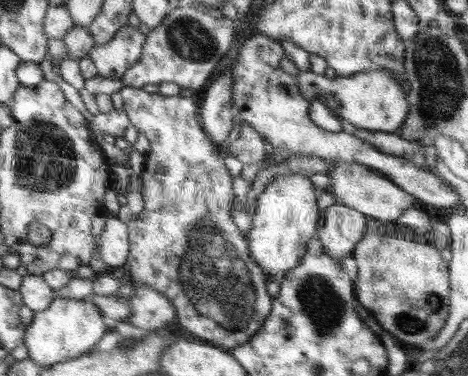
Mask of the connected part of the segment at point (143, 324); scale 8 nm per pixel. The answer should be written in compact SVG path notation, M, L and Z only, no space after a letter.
M133 284L133 288L135 295L129 300L132 316L123 321L122 325L109 328L109 331L121 335L118 343L122 348L132 346L145 334L166 330L176 319L176 309L161 292L149 286Z

